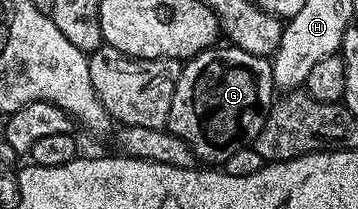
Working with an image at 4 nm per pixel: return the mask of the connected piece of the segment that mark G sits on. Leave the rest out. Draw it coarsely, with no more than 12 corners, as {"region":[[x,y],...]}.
{"region":[[231,45],[181,66],[167,130],[223,165],[274,102],[271,62]]}

